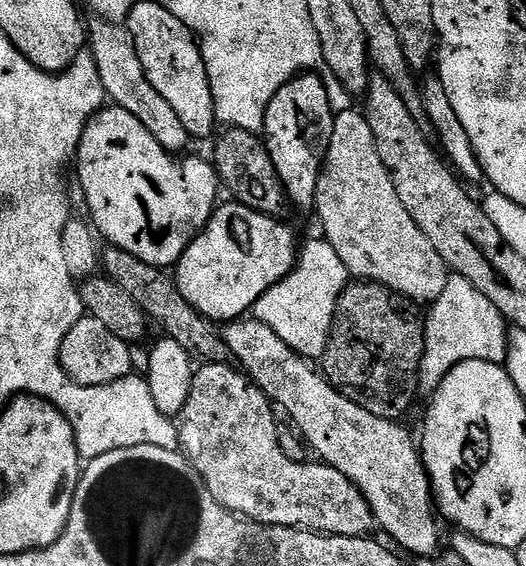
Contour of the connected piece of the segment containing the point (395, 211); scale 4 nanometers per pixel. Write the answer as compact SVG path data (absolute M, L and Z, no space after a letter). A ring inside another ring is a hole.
M341 109L337 113L332 143L320 182L316 185L314 210L320 213L320 222L324 225L323 237L336 249L357 279L381 282L417 304L431 304L442 296L450 277L450 267L396 191L392 173L378 152L372 126L361 111L359 114L356 110Z

